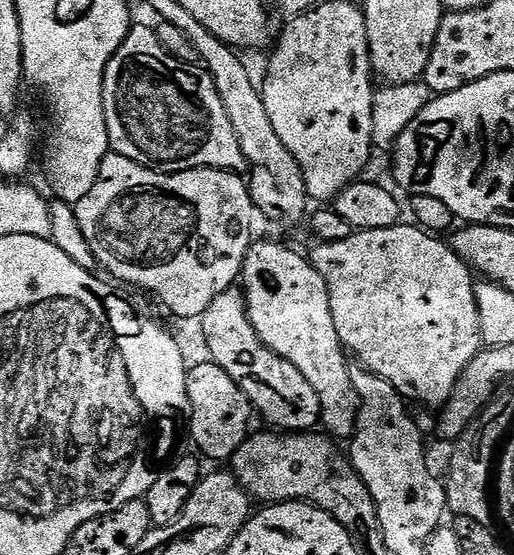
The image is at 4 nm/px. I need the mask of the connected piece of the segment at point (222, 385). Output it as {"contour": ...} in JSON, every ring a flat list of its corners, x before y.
{"contour":[[213,362,198,364,186,374,186,403,188,405,188,429,194,444,210,460,229,461,240,450,240,446,251,435,250,416,252,405,250,399,232,382,228,370,220,370]]}

